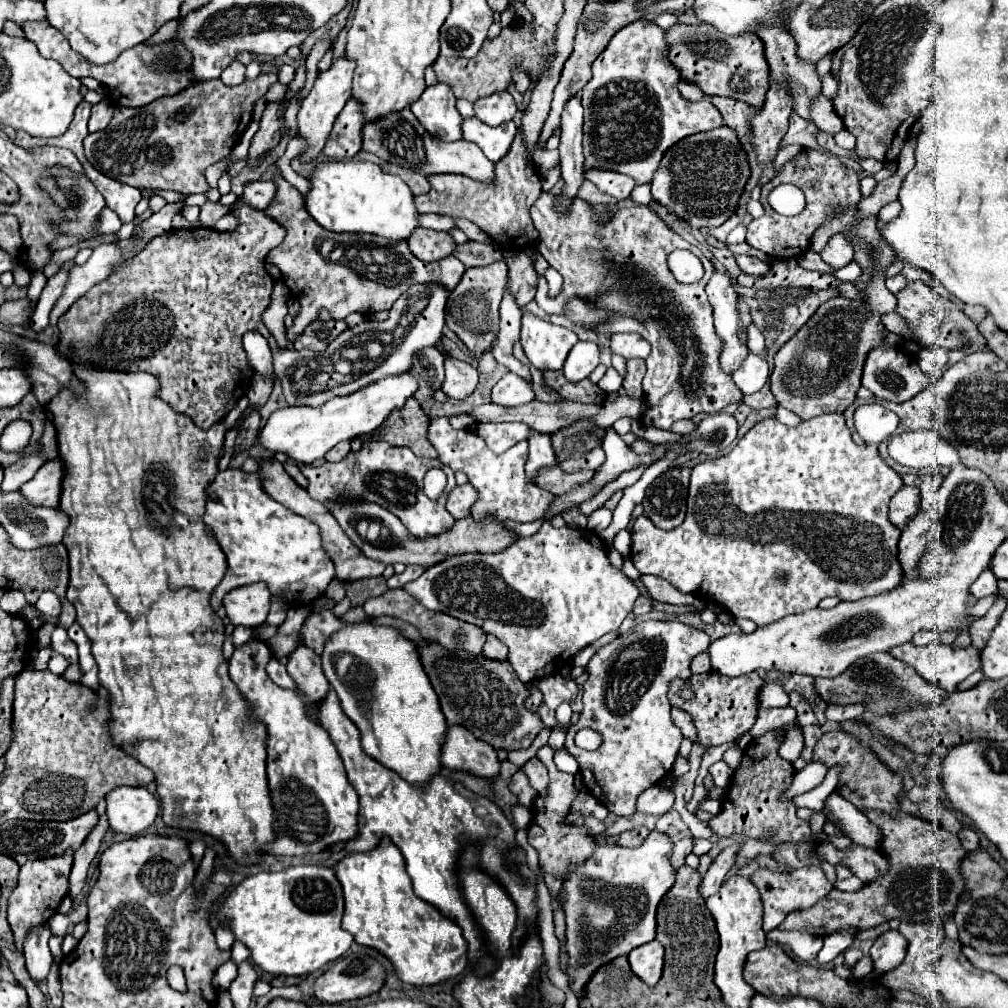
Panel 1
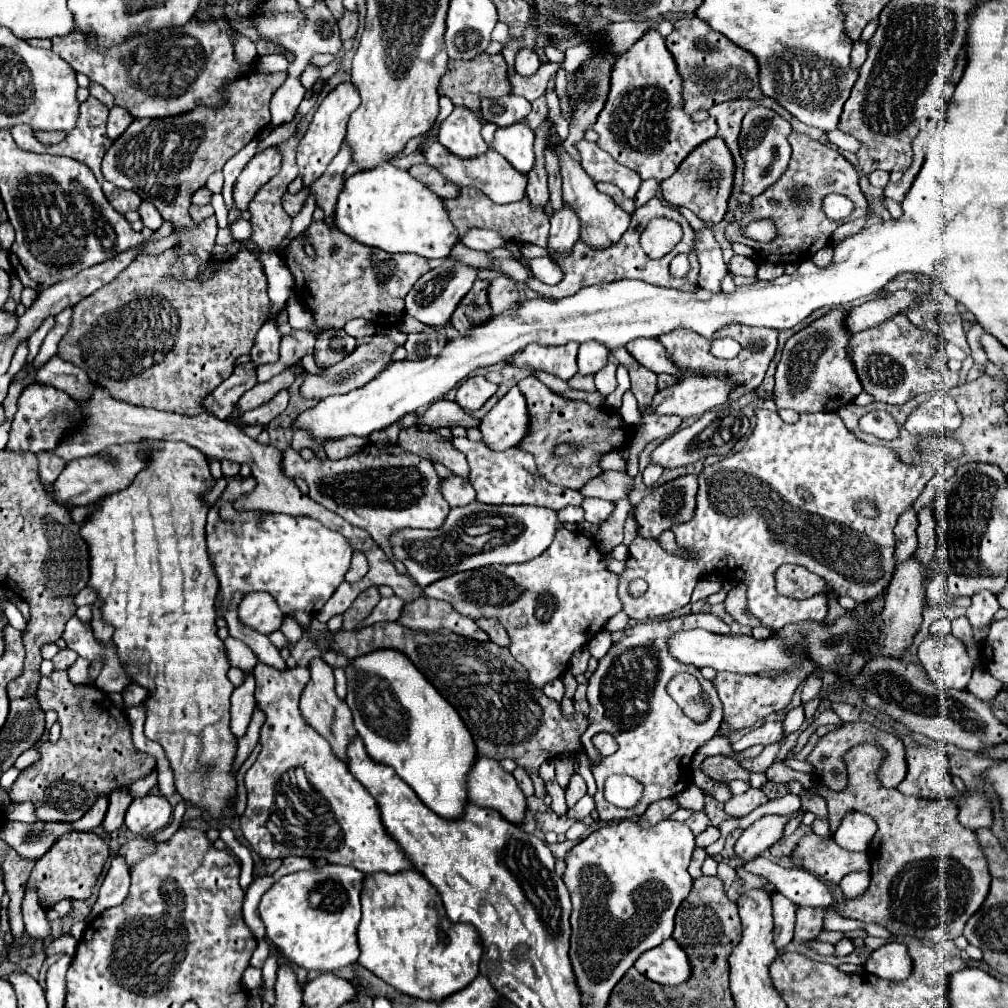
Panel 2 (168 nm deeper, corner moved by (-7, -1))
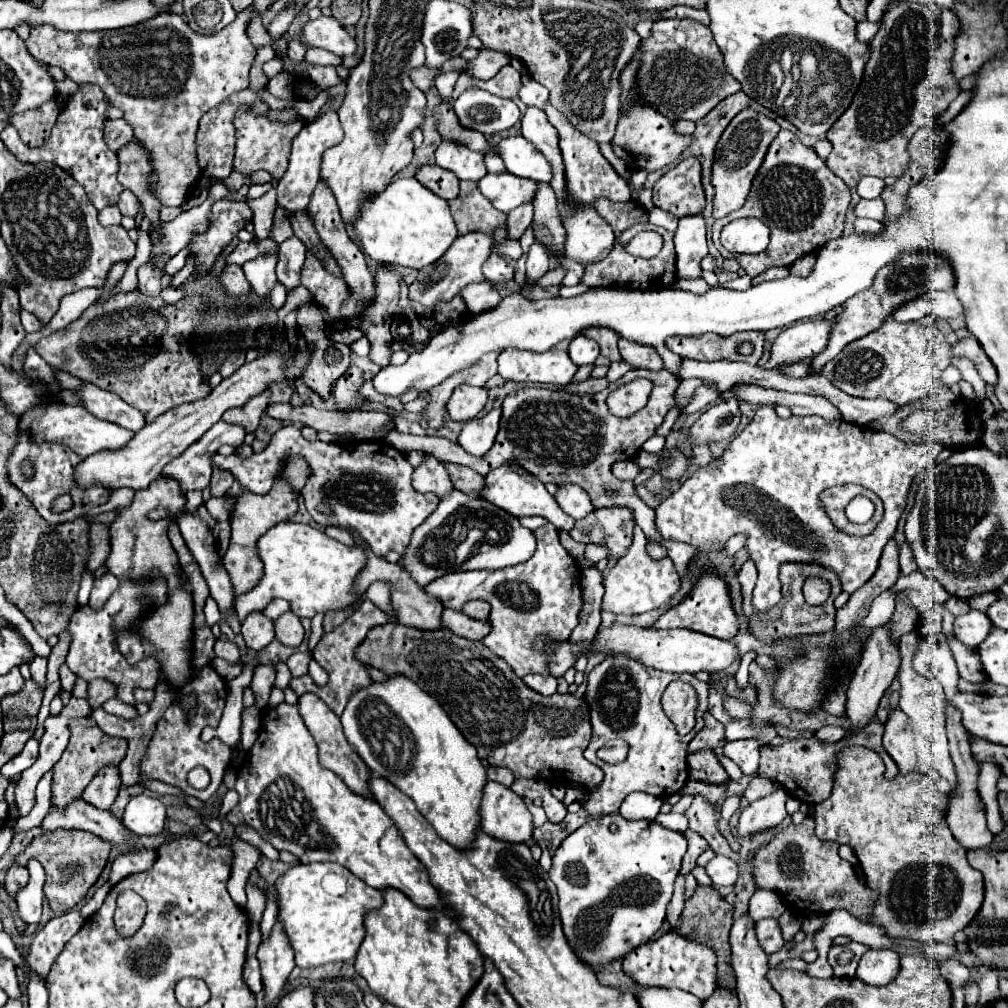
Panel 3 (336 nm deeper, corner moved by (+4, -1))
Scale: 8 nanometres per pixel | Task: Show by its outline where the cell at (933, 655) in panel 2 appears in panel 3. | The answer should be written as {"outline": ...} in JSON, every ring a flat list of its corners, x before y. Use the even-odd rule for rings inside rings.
{"outline":[[906,633,900,639,900,655,902,655,902,663,900,663,900,671,898,671,898,679,902,685,900,691,900,709,908,715,910,723,924,735,924,737,946,737,946,715,944,715,944,691,942,685,938,681,926,679,922,675,918,675,912,667,912,659,914,653,918,651,918,637,914,633]]}

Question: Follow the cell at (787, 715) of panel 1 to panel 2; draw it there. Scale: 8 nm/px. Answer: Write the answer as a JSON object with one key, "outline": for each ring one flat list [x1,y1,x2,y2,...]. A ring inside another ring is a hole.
{"outline":[[779,721,775,723,765,723,757,729,751,729,747,735,743,735,737,743,733,743,733,751,739,753,743,749,749,749,753,745,771,745,771,743,779,743,783,739,783,725]]}

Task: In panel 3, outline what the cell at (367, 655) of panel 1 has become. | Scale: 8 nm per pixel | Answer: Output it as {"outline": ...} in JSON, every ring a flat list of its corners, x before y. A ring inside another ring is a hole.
{"outline":[[402,675,372,681,370,687,350,695,342,713,342,729,368,769,406,793,442,839,454,847,470,843,474,827,480,827,478,803,486,769,436,699]]}

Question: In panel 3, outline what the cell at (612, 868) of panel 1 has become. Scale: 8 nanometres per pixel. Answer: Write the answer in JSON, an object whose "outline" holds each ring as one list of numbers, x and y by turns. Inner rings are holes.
{"outline":[[620,813,590,819,560,843,552,857,550,879,558,889,564,935,582,963,588,963,594,971,606,967,634,951,638,945,648,943,660,931,684,853,686,837,682,833,654,821,628,821],[612,823,618,827,616,833,610,833,608,829]]}

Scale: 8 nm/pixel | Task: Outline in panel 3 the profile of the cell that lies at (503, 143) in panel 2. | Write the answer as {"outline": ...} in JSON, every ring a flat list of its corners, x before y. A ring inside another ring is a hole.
{"outline":[[508,135,494,147,498,149,508,173,532,181,550,181,550,165,542,153,522,135]]}

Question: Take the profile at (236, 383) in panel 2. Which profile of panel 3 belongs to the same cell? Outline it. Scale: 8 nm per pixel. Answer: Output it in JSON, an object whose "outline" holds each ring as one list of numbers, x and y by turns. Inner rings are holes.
{"outline":[[266,351,260,357,256,357,250,363,244,363,236,373,222,379,220,385,216,385,206,399,198,399,192,403,182,403,174,409,170,409,166,415,160,415,154,423,144,425,136,435,120,449,114,451,98,451,90,457,86,457,78,467,74,469,74,481,80,487,90,485,104,485,108,491,114,491,118,487,130,487,130,489,146,489,164,469,166,463,176,459,176,455,182,455,194,441,198,441,214,423,220,421,222,413,230,407,238,407,250,399,250,395,258,395,258,391,264,391,272,381,280,379,296,379,302,373,302,367,306,367,308,351,296,355,294,361,282,359,280,351]]}

